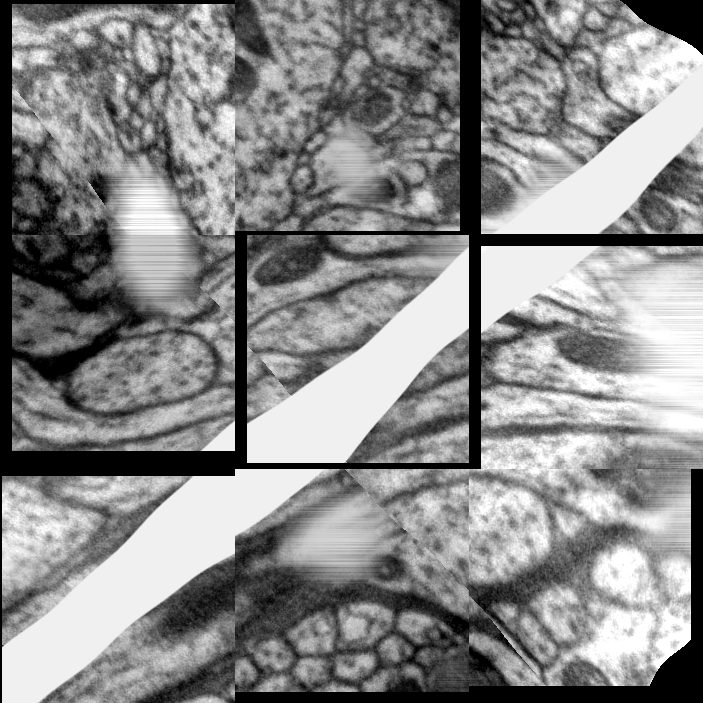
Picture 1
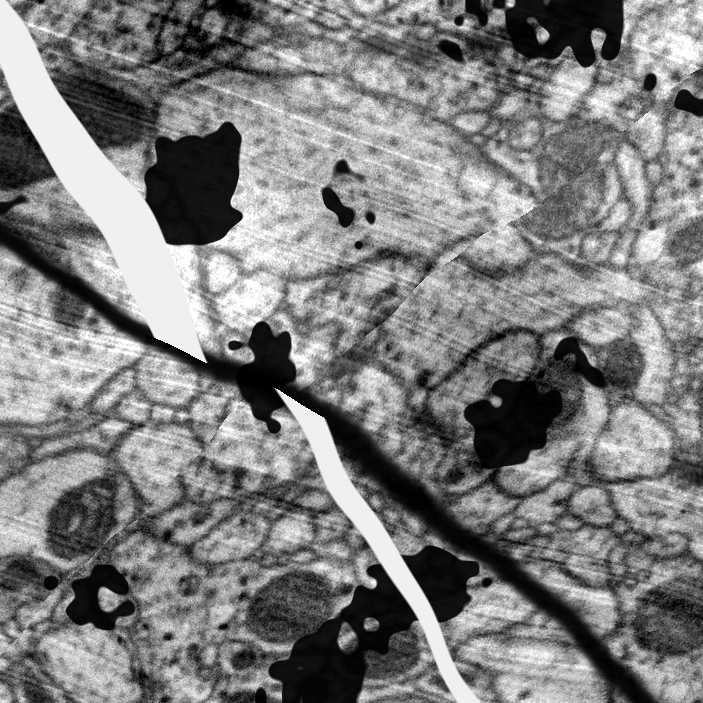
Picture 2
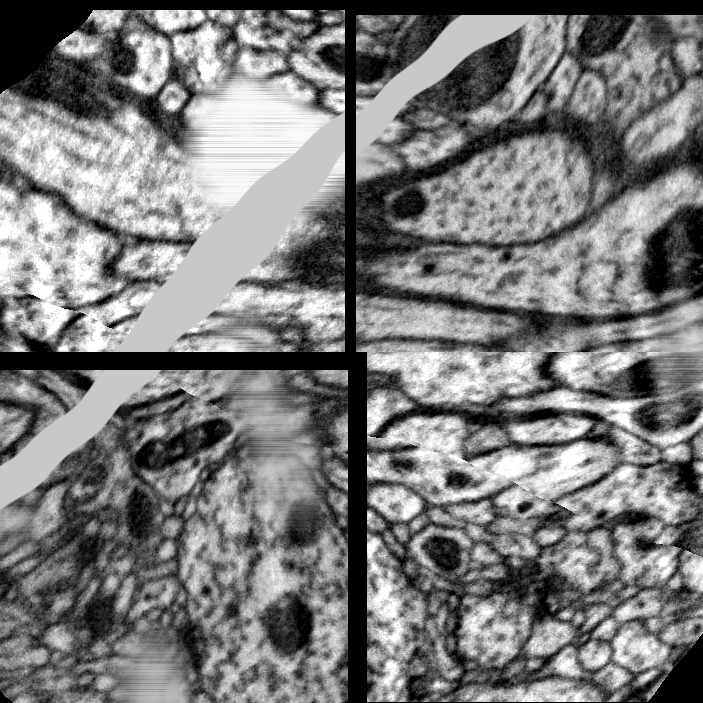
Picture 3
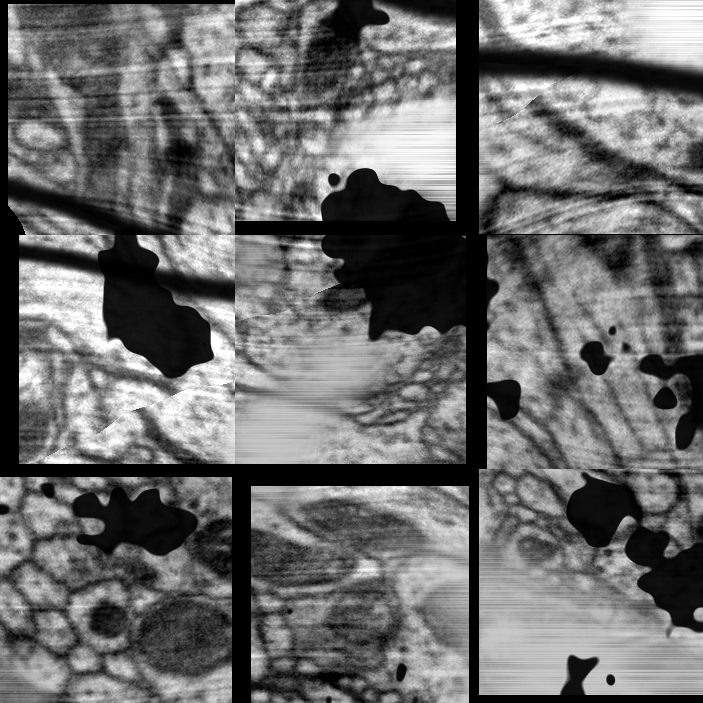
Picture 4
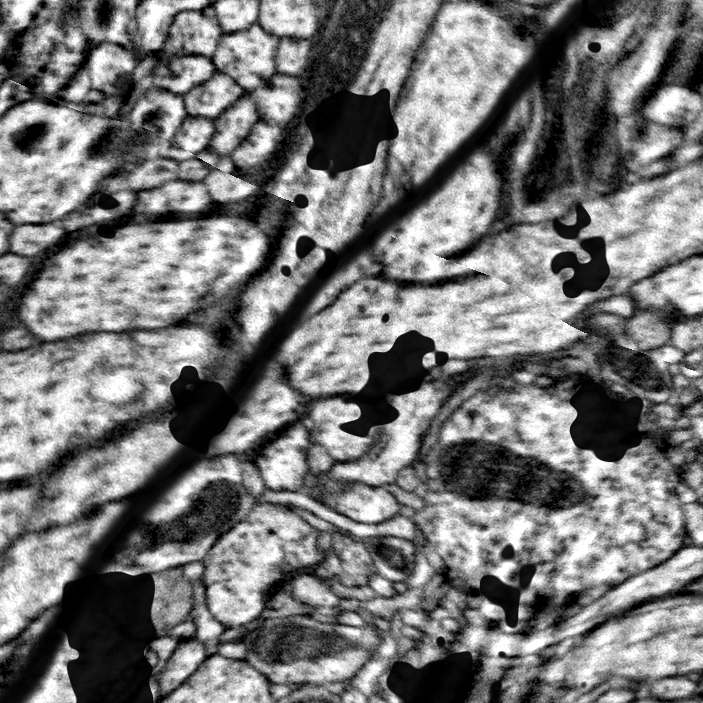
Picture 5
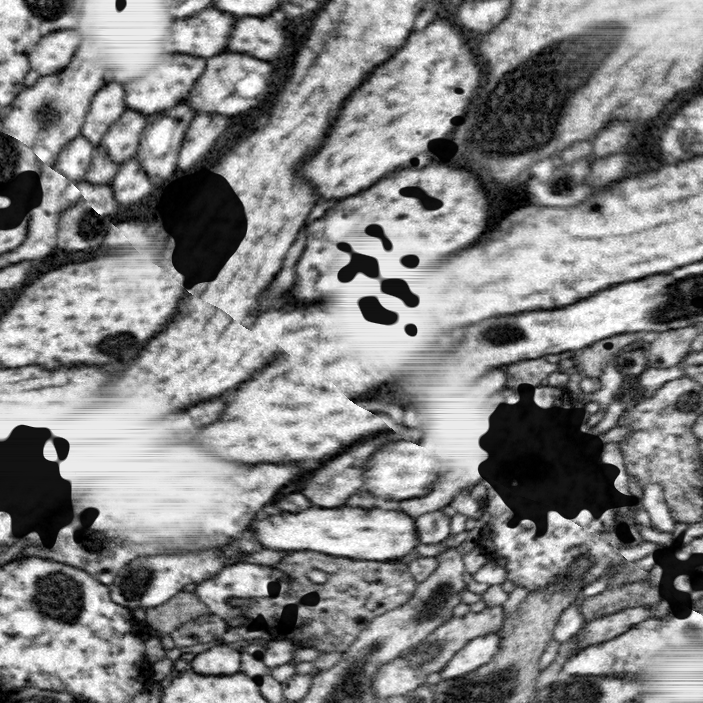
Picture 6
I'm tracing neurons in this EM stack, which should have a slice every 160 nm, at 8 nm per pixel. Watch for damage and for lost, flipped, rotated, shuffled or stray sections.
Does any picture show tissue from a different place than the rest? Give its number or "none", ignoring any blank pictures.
2

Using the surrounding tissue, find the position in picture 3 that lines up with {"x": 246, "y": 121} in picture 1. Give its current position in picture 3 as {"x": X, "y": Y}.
{"x": 295, "y": 571}

